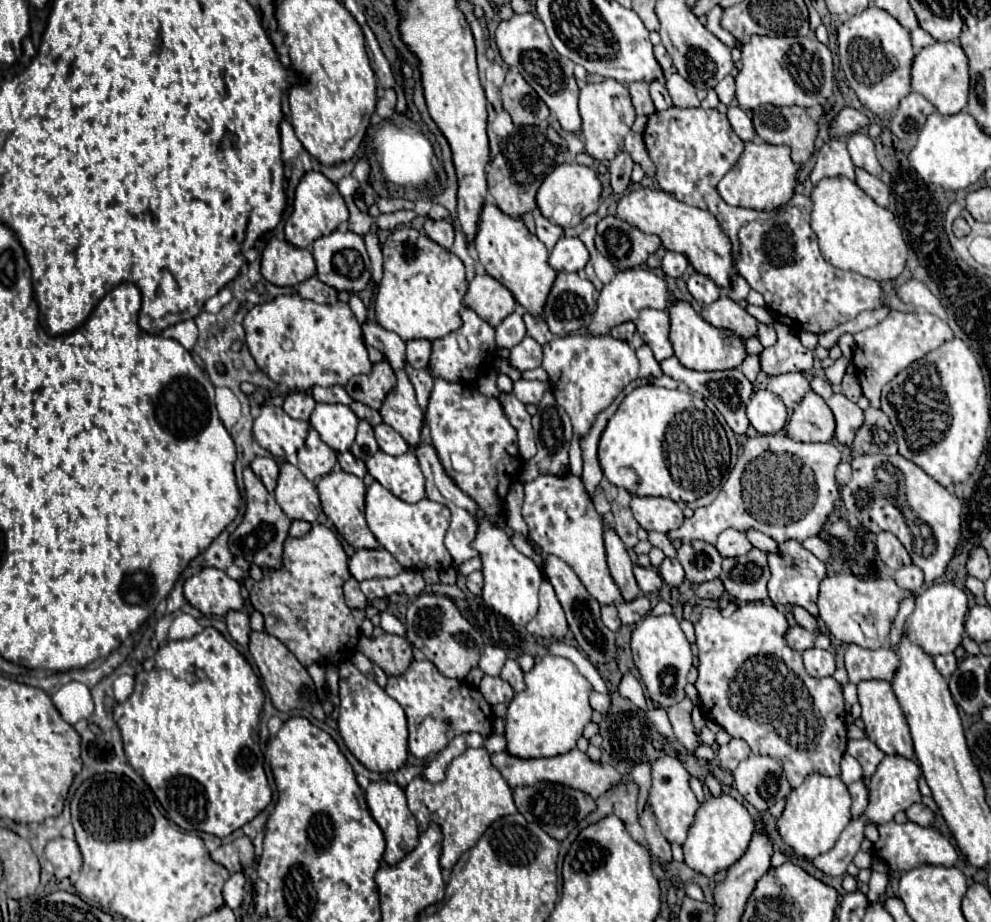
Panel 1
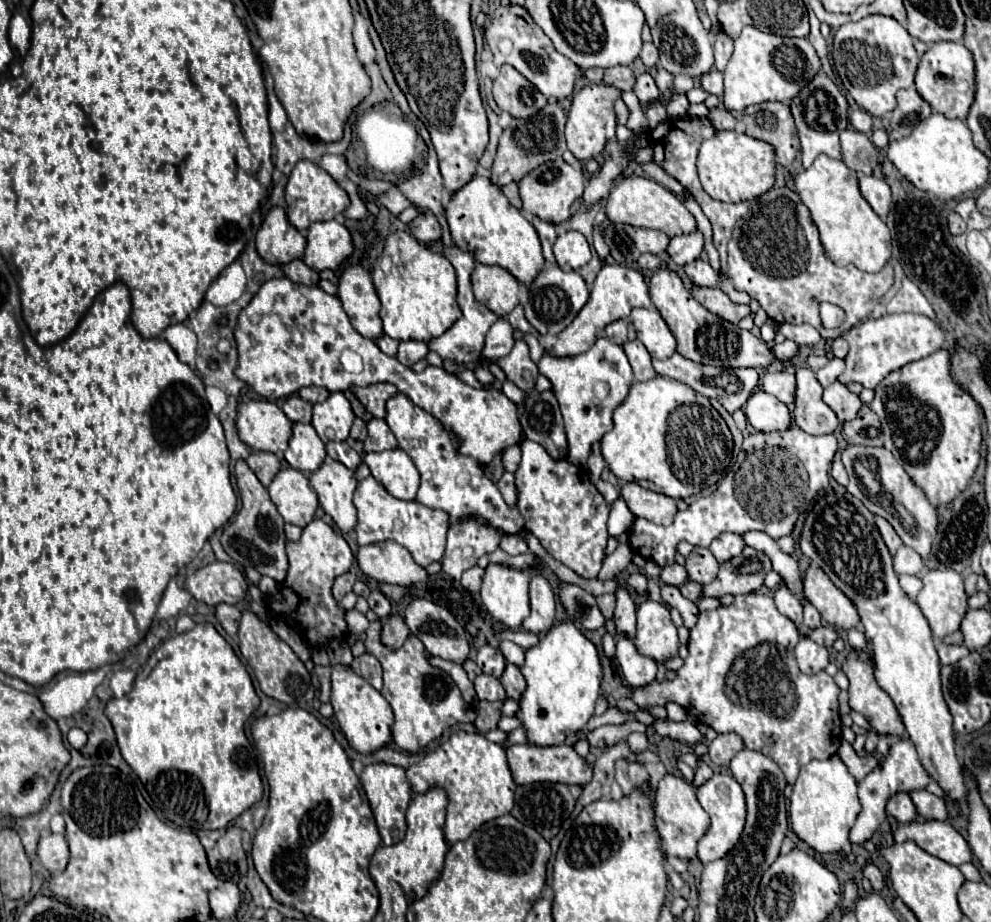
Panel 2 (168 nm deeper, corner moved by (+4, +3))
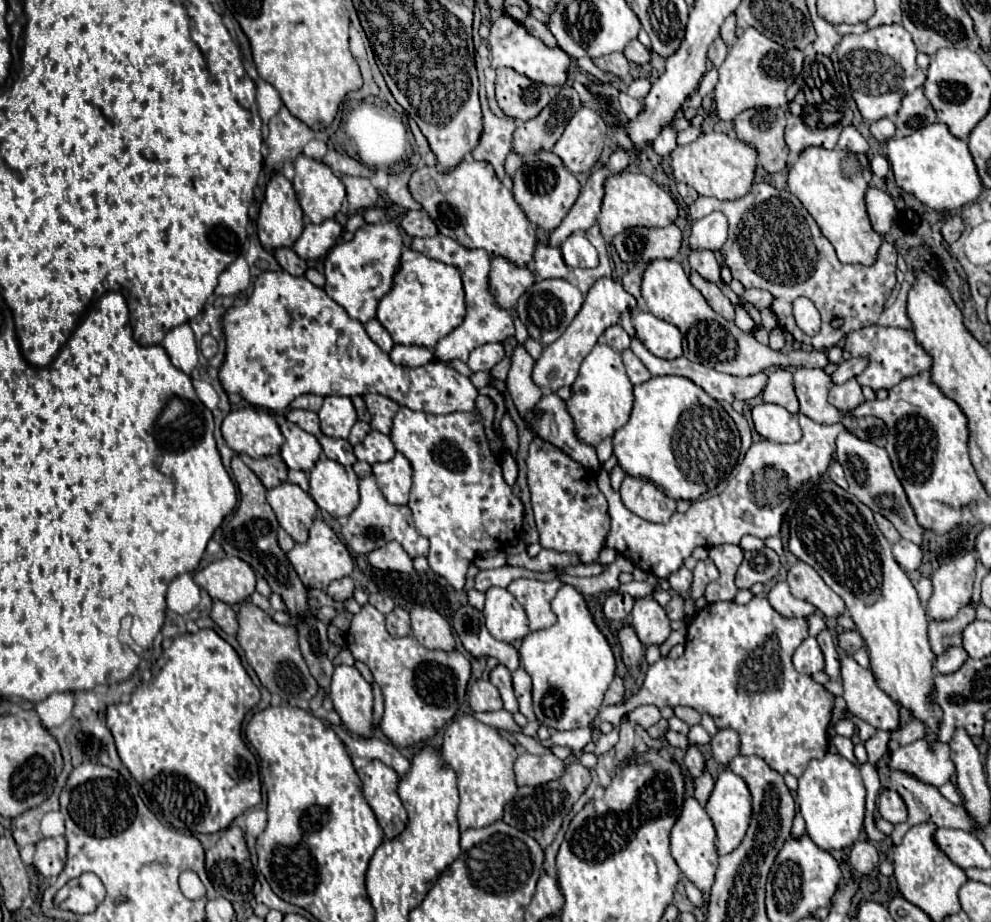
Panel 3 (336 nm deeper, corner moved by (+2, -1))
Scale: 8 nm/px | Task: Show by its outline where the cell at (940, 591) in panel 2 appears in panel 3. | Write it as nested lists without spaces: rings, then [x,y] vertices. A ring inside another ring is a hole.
[[[967,553],[941,565],[933,575],[933,595],[927,601],[927,615],[933,621],[947,621],[971,601],[975,579],[975,555]]]

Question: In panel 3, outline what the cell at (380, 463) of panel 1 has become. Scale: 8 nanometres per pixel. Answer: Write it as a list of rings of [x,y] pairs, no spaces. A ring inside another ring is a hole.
[[[397,453],[387,463],[375,463],[373,475],[375,475],[377,485],[389,503],[405,505],[409,501],[411,463],[407,463],[407,459],[403,455]]]

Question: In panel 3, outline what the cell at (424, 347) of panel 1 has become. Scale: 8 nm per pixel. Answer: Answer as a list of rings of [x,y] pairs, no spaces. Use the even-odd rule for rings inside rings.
[[[395,345],[393,351],[389,353],[391,361],[403,367],[421,367],[425,363],[433,361],[433,353],[427,347],[417,347],[417,345]]]

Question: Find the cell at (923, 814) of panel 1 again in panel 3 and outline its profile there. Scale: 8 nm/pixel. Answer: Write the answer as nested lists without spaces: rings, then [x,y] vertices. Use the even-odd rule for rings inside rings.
[[[885,789],[879,795],[879,813],[883,819],[891,821],[893,825],[903,823],[907,819],[907,805],[903,803],[901,795],[895,789]]]

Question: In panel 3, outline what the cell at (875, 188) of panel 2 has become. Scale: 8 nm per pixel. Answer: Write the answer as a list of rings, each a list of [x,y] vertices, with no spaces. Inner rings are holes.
[[[871,185],[865,193],[865,201],[867,201],[867,213],[869,213],[873,229],[881,235],[889,233],[893,225],[893,217],[895,217],[895,203],[891,195]]]

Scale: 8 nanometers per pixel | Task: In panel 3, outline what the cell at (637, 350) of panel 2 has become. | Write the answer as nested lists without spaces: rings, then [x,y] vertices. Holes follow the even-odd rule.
[[[631,349],[623,351],[623,363],[627,367],[627,375],[633,385],[639,385],[639,383],[645,383],[651,379],[651,373],[647,371],[647,367],[641,363],[641,359]]]

